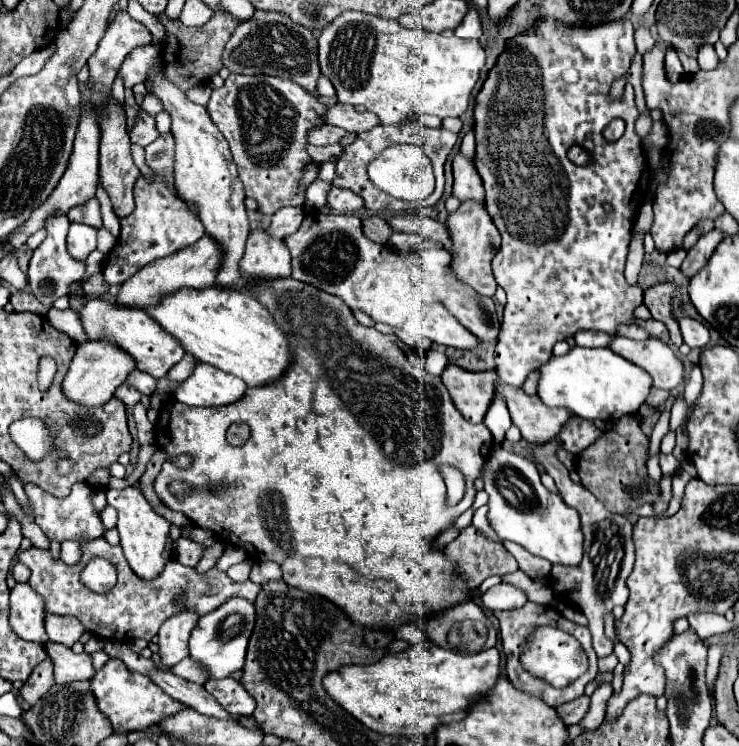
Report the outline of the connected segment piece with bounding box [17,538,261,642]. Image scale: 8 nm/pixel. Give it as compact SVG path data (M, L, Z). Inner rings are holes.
M97 538L89 544L81 544L83 548L83 564L87 564L93 558L105 558L117 568L117 584L103 594L97 594L89 590L81 582L81 570L83 566L65 566L61 560L53 560L49 550L37 550L29 548L25 552L17 552L19 562L29 566L31 578L29 586L37 594L41 594L47 602L47 612L57 616L75 616L85 624L85 628L103 640L119 640L127 642L129 638L145 638L151 642L151 638L159 632L159 626L173 614L183 610L195 610L201 616L205 612L211 612L213 608L221 606L229 596L245 596L247 600L255 600L261 592L259 584L253 584L251 580L245 582L233 582L225 572L213 568L203 574L199 574L195 568L183 566L177 560L169 560L165 566L165 572L157 580L141 580L137 574L129 568L121 546L111 546L105 538Z

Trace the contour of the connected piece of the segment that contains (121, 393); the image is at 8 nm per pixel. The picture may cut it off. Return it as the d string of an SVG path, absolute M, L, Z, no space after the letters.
M121 384L115 392L115 396L125 404L125 406L135 406L141 400L141 392L137 392L137 388L133 388L131 384Z

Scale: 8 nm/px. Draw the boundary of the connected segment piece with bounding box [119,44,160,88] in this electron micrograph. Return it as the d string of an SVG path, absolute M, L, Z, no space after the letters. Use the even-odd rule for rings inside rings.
M151 44L131 50L119 70L119 74L123 76L123 86L133 88L137 82L143 82L145 72L149 72L149 68L153 68L153 60L157 60L159 53L160 51L153 48Z

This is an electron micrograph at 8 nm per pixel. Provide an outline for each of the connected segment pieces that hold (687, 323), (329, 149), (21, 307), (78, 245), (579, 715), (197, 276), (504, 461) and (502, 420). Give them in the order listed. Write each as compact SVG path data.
M681 318L679 328L681 328L683 342L689 348L705 348L709 344L709 330L705 328L705 324L701 324L693 318Z
M309 144L309 156L319 164L337 162L343 152L345 152L345 146L341 144L333 144L333 146L311 146Z
M17 290L11 294L11 306L17 312L37 312L37 314L47 314L49 308L41 306L41 302L29 292L29 290Z
M71 224L69 236L67 236L67 252L79 260L85 262L87 256L97 248L97 234L93 228L85 228L85 224Z
M581 696L581 698L577 698L577 700L569 702L569 704L559 706L557 712L559 712L561 720L565 720L565 724L569 724L569 726L579 724L585 718L587 710L589 710L589 702L591 702L589 696Z
M203 236L201 240L197 240L197 244L175 252L173 256L155 260L153 264L147 264L145 268L141 268L141 272L137 272L133 278L129 278L125 284L121 284L119 294L117 294L117 304L125 306L125 308L149 308L153 304L159 304L165 296L179 292L183 288L191 288L191 290L203 290L213 286L213 280L217 276L217 268L221 264L221 248L217 248L213 244L213 240L209 240L209 236Z
M497 448L487 464L483 482L485 492L489 494L489 522L501 540L513 540L551 564L577 566L581 562L583 532L579 514L541 484L539 472L531 460Z
M495 394L495 400L485 416L485 426L489 428L495 444L501 444L505 440L505 432L509 430L511 424L513 422L509 418L509 410L505 408L505 400L499 394Z

